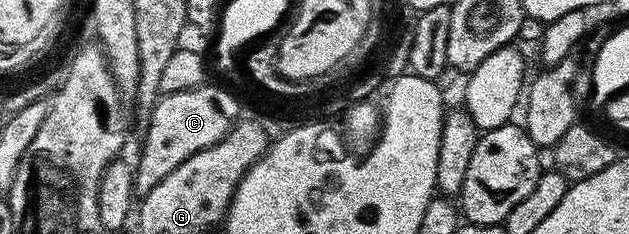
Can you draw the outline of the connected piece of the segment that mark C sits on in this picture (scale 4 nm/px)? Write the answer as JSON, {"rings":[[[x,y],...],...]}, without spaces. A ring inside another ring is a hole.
{"rings":[[[204,83],[192,89],[163,94],[159,98],[153,109],[148,131],[142,137],[141,157],[134,167],[133,192],[137,196],[145,196],[184,159],[190,158],[199,150],[215,145],[227,136],[233,120],[241,112],[241,102],[231,90],[222,87]]]}

